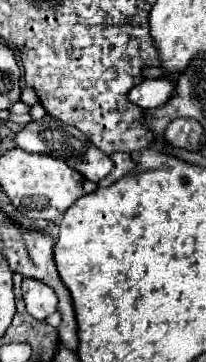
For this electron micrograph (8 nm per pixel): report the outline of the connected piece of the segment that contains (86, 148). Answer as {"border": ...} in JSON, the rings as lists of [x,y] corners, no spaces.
{"border":[[[48,114],[42,118],[42,120],[36,120],[36,122],[30,122],[26,124],[18,134],[16,134],[16,146],[20,146],[22,150],[26,152],[44,152],[44,154],[50,154],[52,158],[58,158],[58,160],[64,160],[70,168],[78,170],[86,180],[92,180],[92,182],[100,182],[104,176],[108,176],[114,168],[114,162],[112,158],[98,150],[84,134],[80,134],[78,128],[74,126],[66,126],[64,122],[58,122],[56,118],[50,118]]]}

